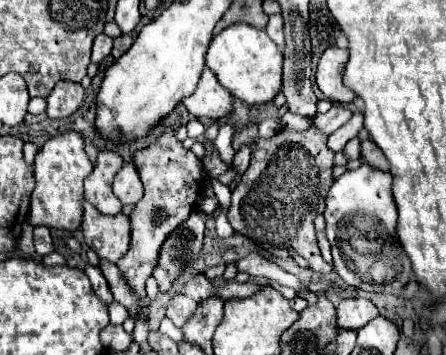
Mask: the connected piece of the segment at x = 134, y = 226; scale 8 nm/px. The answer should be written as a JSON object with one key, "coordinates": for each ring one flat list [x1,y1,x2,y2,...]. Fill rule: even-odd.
{"coordinates":[[165,129,165,133,147,149,137,151,135,155,135,167,139,171,139,177,145,185,143,199,135,205,135,211,131,213,131,251,117,263,123,279,127,285,135,291,139,297,139,311,135,315,129,315,133,321,141,321,149,315,149,297,145,293,145,281,153,273,157,265,157,251,161,251,163,241,167,235,187,219,189,215,189,187,193,181,197,183,197,189,201,189,201,165,195,157,195,153,183,149,183,143,177,141,173,129]]}

